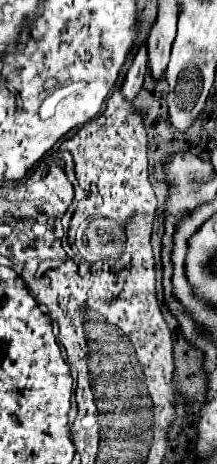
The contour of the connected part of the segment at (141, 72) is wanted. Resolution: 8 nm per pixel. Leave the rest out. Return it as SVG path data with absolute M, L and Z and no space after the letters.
M143 42L139 46L139 52L135 54L129 70L127 70L127 76L125 76L125 82L123 82L123 96L127 100L133 100L141 86L143 86L143 78L145 78L145 72L147 72L147 44Z

